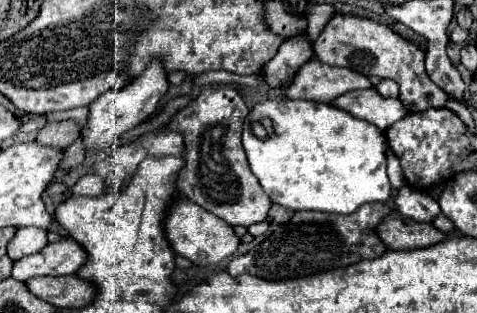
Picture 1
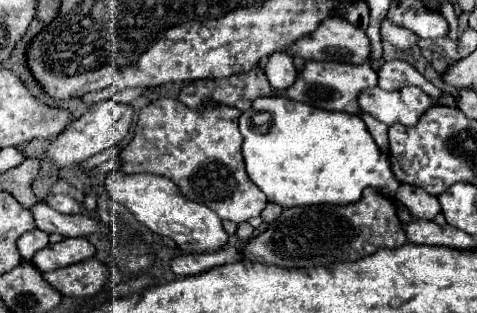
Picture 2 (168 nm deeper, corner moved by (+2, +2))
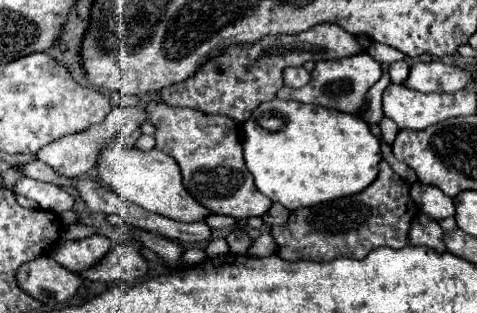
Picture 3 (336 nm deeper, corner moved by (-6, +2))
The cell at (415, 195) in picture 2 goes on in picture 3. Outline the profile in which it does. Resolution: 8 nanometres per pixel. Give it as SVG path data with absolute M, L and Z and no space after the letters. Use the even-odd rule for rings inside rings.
M420 182L412 184L410 190L414 202L420 206L424 214L428 214L434 220L442 220L448 216L454 216L454 200L446 196L440 188L436 186L424 186Z

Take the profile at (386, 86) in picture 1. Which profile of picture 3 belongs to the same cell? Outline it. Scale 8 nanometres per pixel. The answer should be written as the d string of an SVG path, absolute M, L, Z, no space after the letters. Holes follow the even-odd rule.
M404 60L394 62L394 64L390 64L388 72L390 72L390 78L394 84L402 84L408 78L408 62L404 62Z

